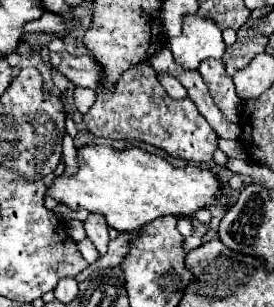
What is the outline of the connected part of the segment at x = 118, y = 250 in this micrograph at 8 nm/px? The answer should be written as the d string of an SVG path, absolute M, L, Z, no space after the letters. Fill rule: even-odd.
M120 233L116 239L112 239L110 245L108 245L106 255L102 255L96 263L92 263L90 267L86 267L86 269L76 277L76 281L82 283L84 279L88 279L90 273L94 273L94 271L98 271L98 269L106 269L106 267L116 267L116 265L120 265L120 261L124 259L126 251L130 249L128 245L130 245L130 239L132 239L132 237L134 237L134 233Z

